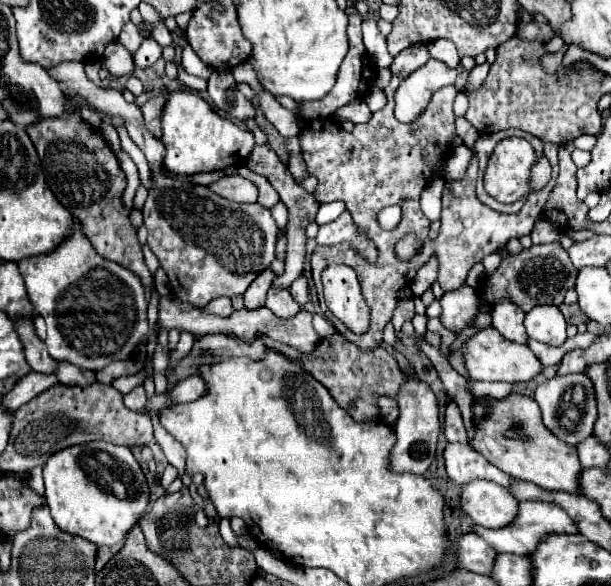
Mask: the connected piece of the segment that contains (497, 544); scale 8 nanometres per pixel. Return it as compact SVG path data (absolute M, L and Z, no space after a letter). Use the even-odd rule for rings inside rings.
M521 501L517 517L513 519L513 523L505 525L505 529L485 529L479 525L473 525L473 533L485 539L497 553L525 555L525 553L535 551L537 543L541 541L541 537L545 537L545 533L547 535L549 533L577 533L577 527L571 521L571 517L557 505L543 503L543 501Z

